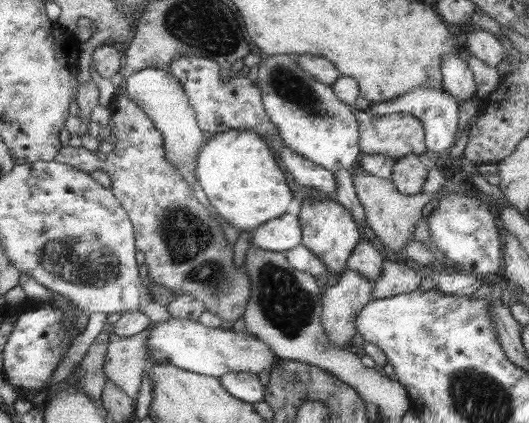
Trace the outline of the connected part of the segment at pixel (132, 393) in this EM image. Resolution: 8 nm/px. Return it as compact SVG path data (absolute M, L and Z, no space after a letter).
M150 330L128 338L112 335L107 349L104 376L134 401L146 375Z

